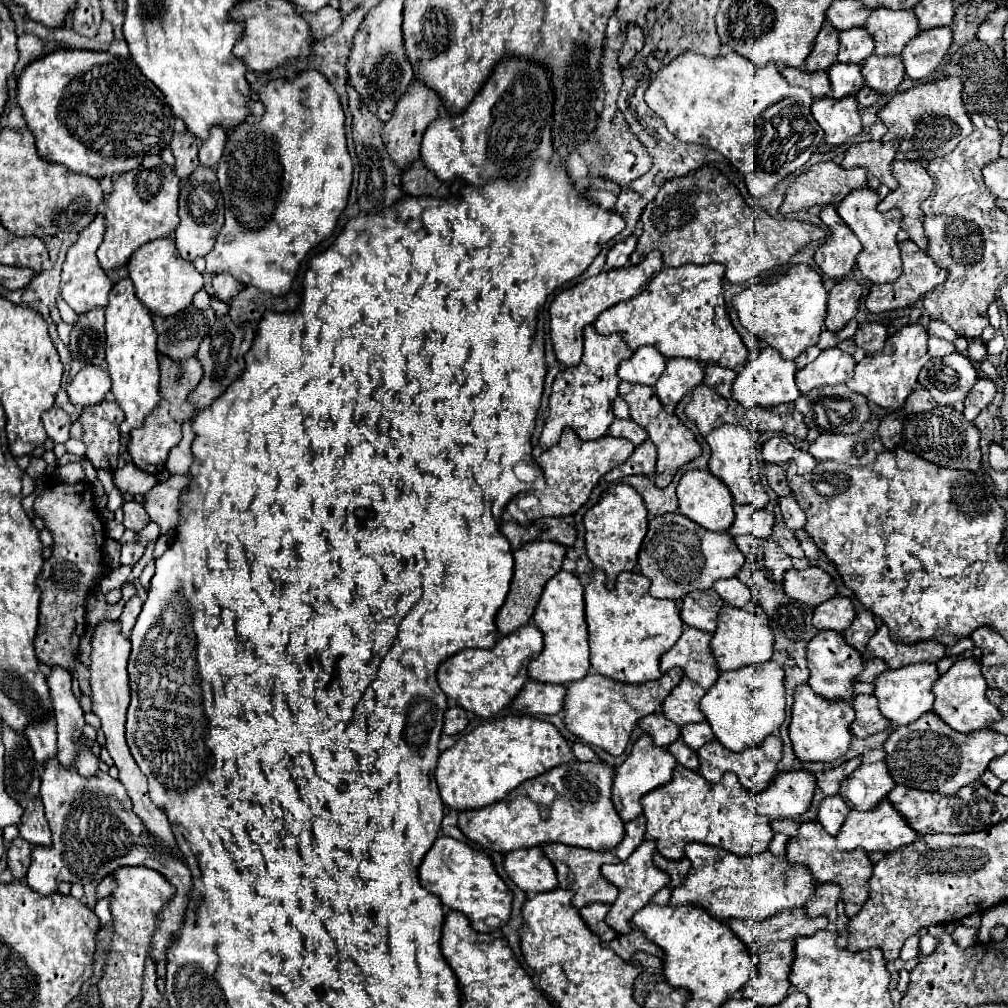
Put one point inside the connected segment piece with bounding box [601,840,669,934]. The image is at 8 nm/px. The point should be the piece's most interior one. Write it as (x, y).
(638, 880)

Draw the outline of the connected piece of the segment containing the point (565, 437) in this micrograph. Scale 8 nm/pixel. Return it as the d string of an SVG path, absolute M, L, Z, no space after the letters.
M615 418L611 428L609 428L611 436L603 436L599 440L591 440L591 442L585 442L581 438L575 436L575 432L571 428L565 428L563 434L561 434L561 440L559 444L555 444L553 448L547 448L535 462L543 468L545 472L545 478L547 478L547 488L543 490L543 496L541 496L541 504L537 508L531 508L529 512L523 512L517 508L515 502L509 502L507 506L507 512L521 524L521 526L529 526L529 522L537 520L537 518L547 518L547 516L569 516L569 514L575 514L591 496L593 488L599 484L599 480L609 472L613 470L615 466L623 464L635 450L635 446L639 446L641 442L645 442L649 436L647 432L637 426L631 418L627 420L621 420L621 418Z

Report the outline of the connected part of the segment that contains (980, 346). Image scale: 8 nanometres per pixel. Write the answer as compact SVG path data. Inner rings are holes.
M979 339L969 340L967 354L971 361L982 361L986 355L986 347Z

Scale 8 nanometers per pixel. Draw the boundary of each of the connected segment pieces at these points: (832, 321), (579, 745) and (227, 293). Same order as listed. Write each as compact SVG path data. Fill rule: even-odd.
M853 278L839 280L831 290L827 298L827 318L825 326L835 332L841 330L855 314L859 308L859 298L861 298L861 286Z
M575 742L571 746L571 750L573 750L577 760L595 760L595 752L587 744L583 744L583 742Z
M219 274L219 276L213 276L215 298L219 298L221 302L231 302L233 296L237 296L241 288L243 288L243 286L241 286L231 274Z

